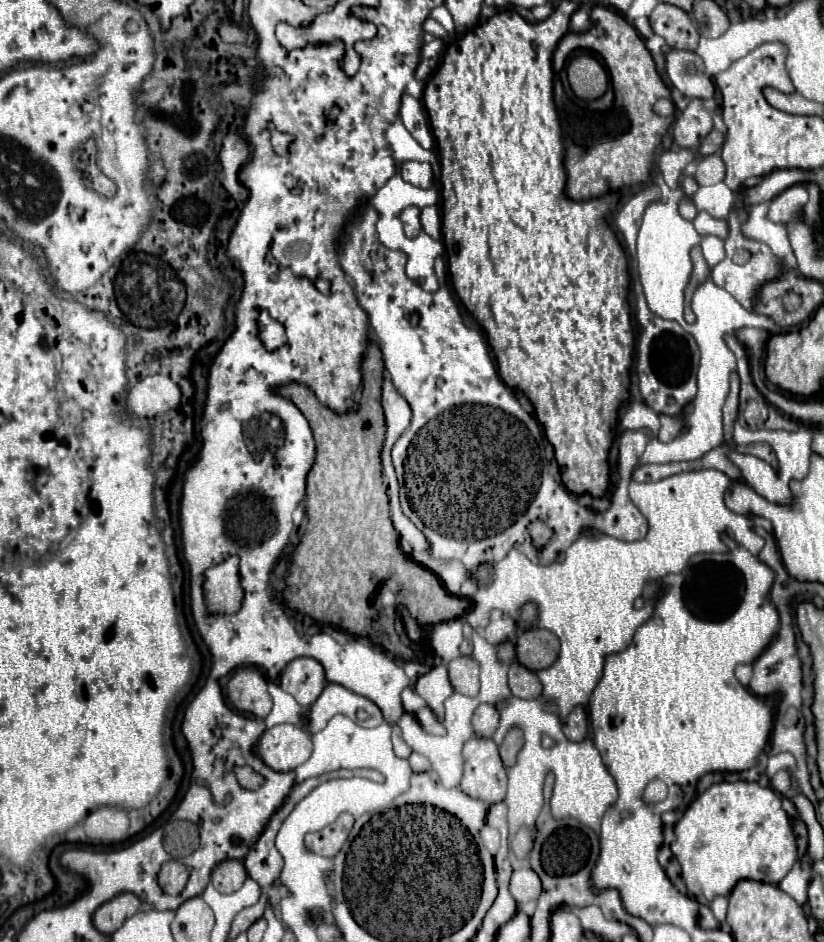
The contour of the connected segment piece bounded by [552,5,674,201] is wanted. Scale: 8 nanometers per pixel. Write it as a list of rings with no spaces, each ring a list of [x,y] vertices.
[[[602,5],[592,7],[590,31],[568,33],[558,43],[552,57],[556,71],[562,69],[566,57],[574,49],[598,53],[610,71],[614,87],[614,105],[608,111],[590,111],[574,103],[564,105],[564,101],[558,101],[556,105],[562,123],[566,195],[572,201],[590,201],[650,181],[656,149],[674,117],[658,117],[652,111],[660,97],[670,97],[670,91],[662,83],[642,37],[625,17]]]

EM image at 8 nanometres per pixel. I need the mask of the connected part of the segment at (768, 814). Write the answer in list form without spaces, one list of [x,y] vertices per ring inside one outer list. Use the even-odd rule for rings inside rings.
[[[724,781],[706,789],[700,797],[696,797],[696,801],[684,813],[684,817],[676,823],[674,833],[676,833],[676,841],[672,843],[672,853],[680,861],[686,887],[690,895],[694,897],[702,895],[708,901],[712,901],[718,895],[730,895],[736,883],[742,879],[770,881],[772,885],[778,885],[782,877],[798,861],[796,835],[790,817],[782,809],[780,797],[772,789],[760,787],[758,783],[750,783],[750,781],[736,781],[736,783]],[[760,867],[768,867],[768,875],[762,875]]]

